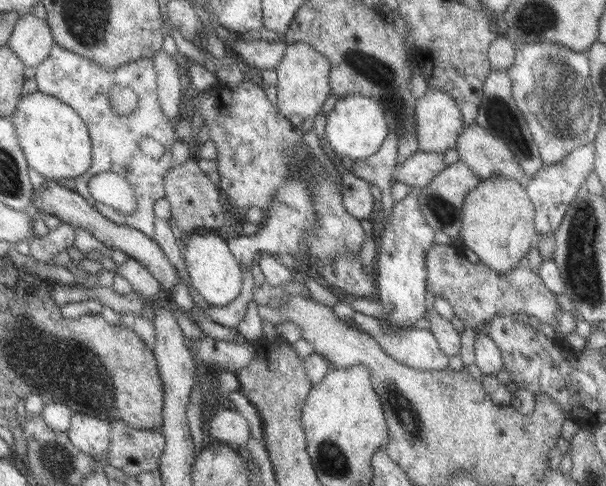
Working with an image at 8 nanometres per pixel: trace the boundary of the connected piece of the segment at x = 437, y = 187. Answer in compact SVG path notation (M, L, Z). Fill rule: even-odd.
M461 161L445 166L439 174L431 178L431 182L421 189L415 190L418 206L425 223L433 230L442 231L451 240L457 240L460 230L460 216L465 196L479 184L480 180L471 169Z

